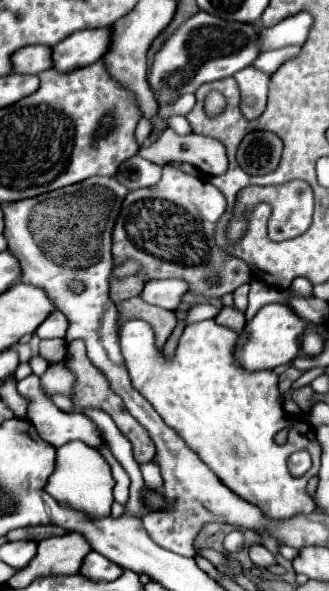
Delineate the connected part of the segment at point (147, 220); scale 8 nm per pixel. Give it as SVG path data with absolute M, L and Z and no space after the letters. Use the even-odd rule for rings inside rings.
M169 165L163 167L163 177L157 183L157 187L147 187L147 189L137 189L137 191L129 191L129 195L125 197L125 203L121 207L121 215L115 223L113 229L113 265L121 265L127 261L137 261L141 265L139 273L135 277L129 279L111 279L109 283L109 297L113 303L137 297L143 289L143 283L149 279L165 279L165 277L175 277L175 279L183 279L189 285L189 291L195 295L203 295L203 297L223 297L225 293L233 293L239 285L247 283L247 279L251 279L251 269L245 261L235 259L235 257L227 257L221 253L221 249L215 245L213 241L213 229L217 219L223 215L227 203L221 191L217 191L217 187L213 187L211 183L181 173ZM209 273L217 273L219 275L219 285L207 285L205 277Z

